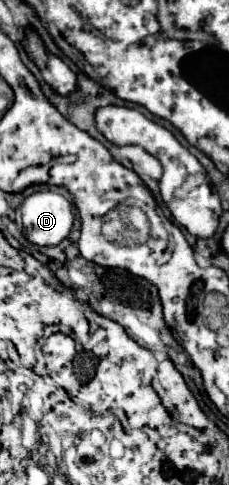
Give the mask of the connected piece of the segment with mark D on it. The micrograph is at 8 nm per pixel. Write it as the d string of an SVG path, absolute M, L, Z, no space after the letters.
M38 191L24 199L20 205L22 231L30 243L36 245L58 245L68 237L74 211L72 203L52 191Z

